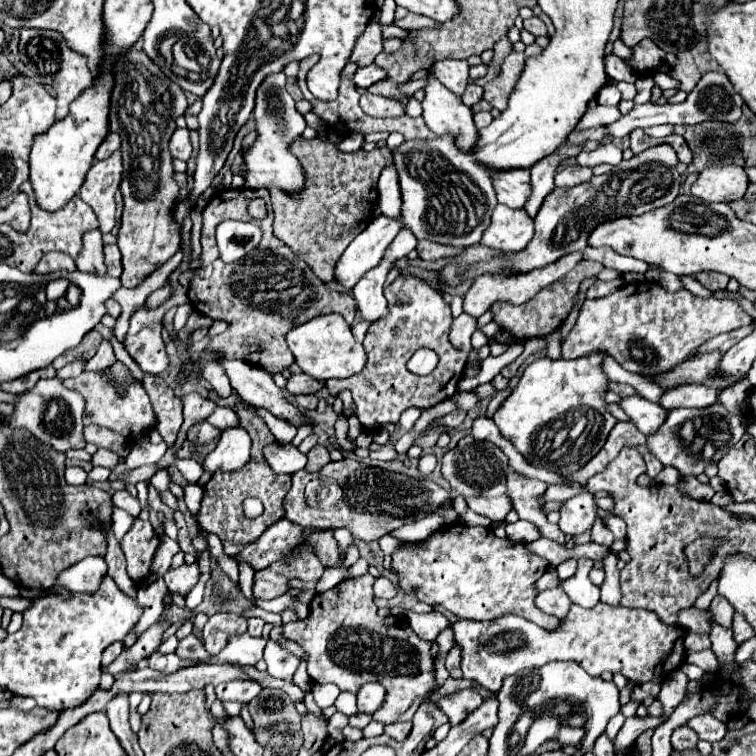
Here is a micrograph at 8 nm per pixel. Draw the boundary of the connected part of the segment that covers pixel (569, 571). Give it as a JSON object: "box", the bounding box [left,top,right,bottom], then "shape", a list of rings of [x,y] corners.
{"box":[556,559,576,579],"shape":[[[566,559],[566,561],[562,561],[562,563],[556,567],[556,571],[558,571],[558,577],[560,577],[560,579],[564,579],[564,577],[572,577],[576,569],[576,559]]]}

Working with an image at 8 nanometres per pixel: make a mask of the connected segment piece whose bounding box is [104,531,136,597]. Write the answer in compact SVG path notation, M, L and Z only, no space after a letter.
M112 531L108 533L108 551L104 555L106 563L108 563L108 575L118 583L118 587L128 593L130 597L136 597L136 585L132 583L132 579L126 573L126 559L124 553L120 549L120 543L114 539Z

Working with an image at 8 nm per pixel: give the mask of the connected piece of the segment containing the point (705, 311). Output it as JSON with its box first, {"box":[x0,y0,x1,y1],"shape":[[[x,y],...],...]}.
{"box":[562,283,752,375],"shape":[[[628,283],[602,299],[586,299],[574,329],[562,341],[562,357],[578,359],[592,351],[610,353],[626,371],[658,375],[684,361],[704,341],[750,325],[752,317],[734,299],[700,299],[690,291],[668,293],[660,283]]]}

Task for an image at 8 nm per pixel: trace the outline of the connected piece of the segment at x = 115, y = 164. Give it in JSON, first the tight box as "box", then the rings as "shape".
{"box":[80,149,122,233],"shape":[[[118,149],[108,159],[96,161],[80,187],[80,197],[94,209],[102,233],[110,233],[112,227],[116,225],[114,193],[118,191],[120,181],[122,181],[122,149]]]}

